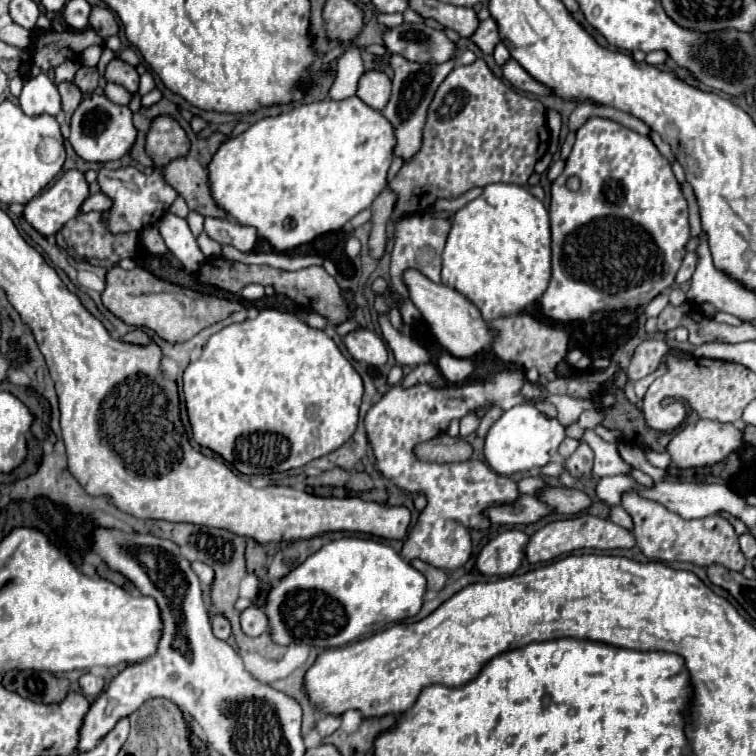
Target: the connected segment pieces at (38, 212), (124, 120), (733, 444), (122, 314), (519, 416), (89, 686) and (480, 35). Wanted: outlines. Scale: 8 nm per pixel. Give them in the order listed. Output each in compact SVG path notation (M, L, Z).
M67 170L53 186L25 204L23 218L43 236L53 236L59 228L81 214L81 204L89 196L89 186L79 170Z
M89 94L83 98L79 108L71 118L71 136L69 142L77 156L87 162L109 162L119 160L133 146L137 130L131 122L131 110L127 106L113 104L103 94Z
M697 420L695 424L685 424L667 444L667 452L675 466L679 468L699 468L699 466L713 466L721 462L731 452L743 446L741 430L733 424L721 424L713 420Z
M113 266L107 270L105 290L101 294L101 300L103 300L103 306L113 316L121 318L125 324L137 326L137 328L149 328L157 332L159 338L171 344L185 342L193 338L197 332L201 332L203 328L219 320L225 320L229 314L241 310L239 302L231 302L231 300L207 296L207 294L197 294L181 286L173 286L169 282L155 278L143 268L123 270L119 266Z
M521 404L507 410L487 432L485 438L485 458L489 466L499 474L517 474L529 472L533 466L545 466L551 462L559 444L565 438L565 428L557 418L547 418L537 408Z
M85 672L81 678L79 678L79 688L85 696L97 696L103 688L105 688L105 680L101 676L95 676L91 672Z
M487 18L479 24L479 30L471 36L471 40L483 50L483 54L493 54L495 46L501 42L499 38L499 26L493 18Z

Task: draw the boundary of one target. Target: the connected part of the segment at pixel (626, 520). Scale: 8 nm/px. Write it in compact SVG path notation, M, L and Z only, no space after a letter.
M613 506L613 508L609 508L609 516L607 516L607 518L609 518L611 522L615 522L615 524L627 528L627 530L633 528L633 522L631 522L629 514L627 514L621 506Z

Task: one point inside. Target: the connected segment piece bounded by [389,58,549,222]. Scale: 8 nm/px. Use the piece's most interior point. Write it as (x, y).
(479, 131)

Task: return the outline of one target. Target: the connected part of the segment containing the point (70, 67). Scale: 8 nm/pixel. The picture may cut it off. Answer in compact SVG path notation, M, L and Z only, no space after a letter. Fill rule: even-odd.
M67 60L67 62L63 62L63 64L59 64L57 68L55 68L55 82L57 84L61 84L61 82L71 82L73 80L73 76L75 76L75 72L79 70L79 62L77 60Z

